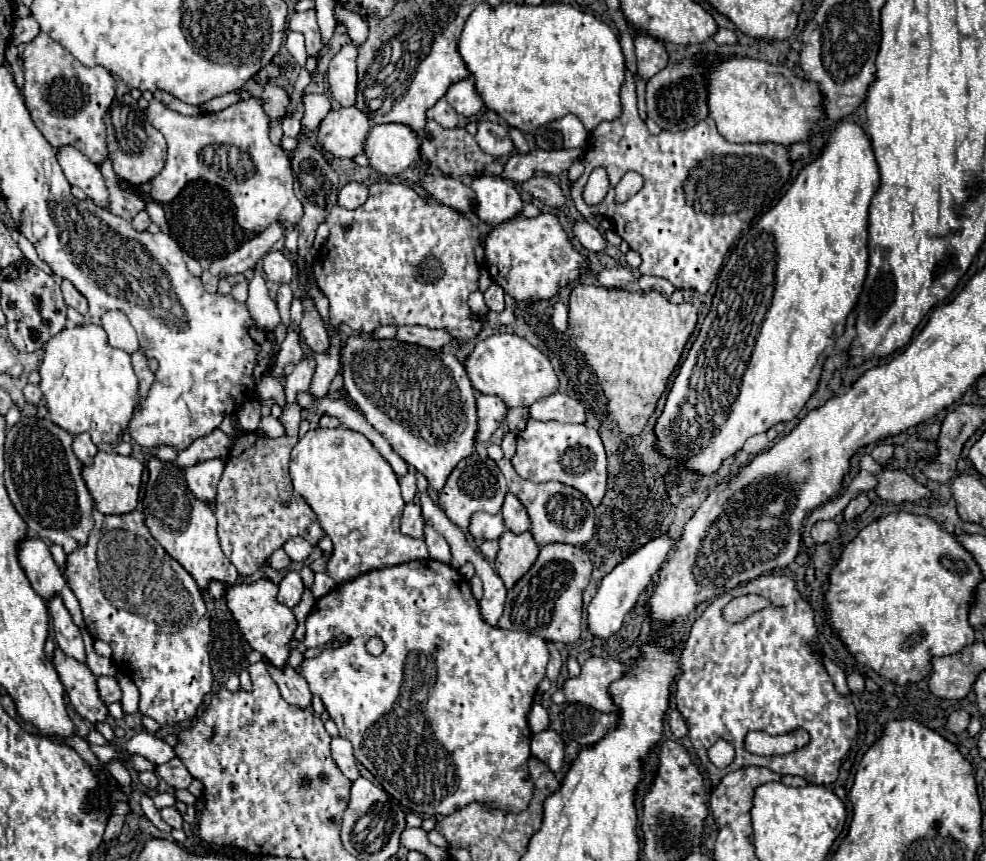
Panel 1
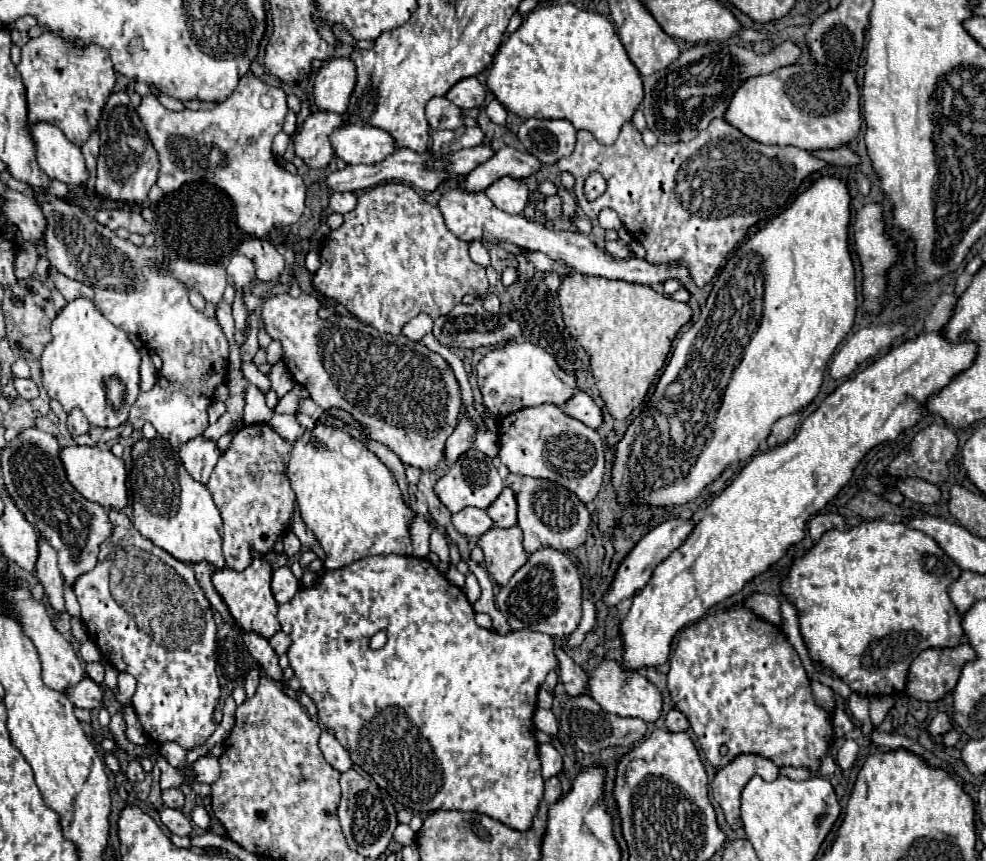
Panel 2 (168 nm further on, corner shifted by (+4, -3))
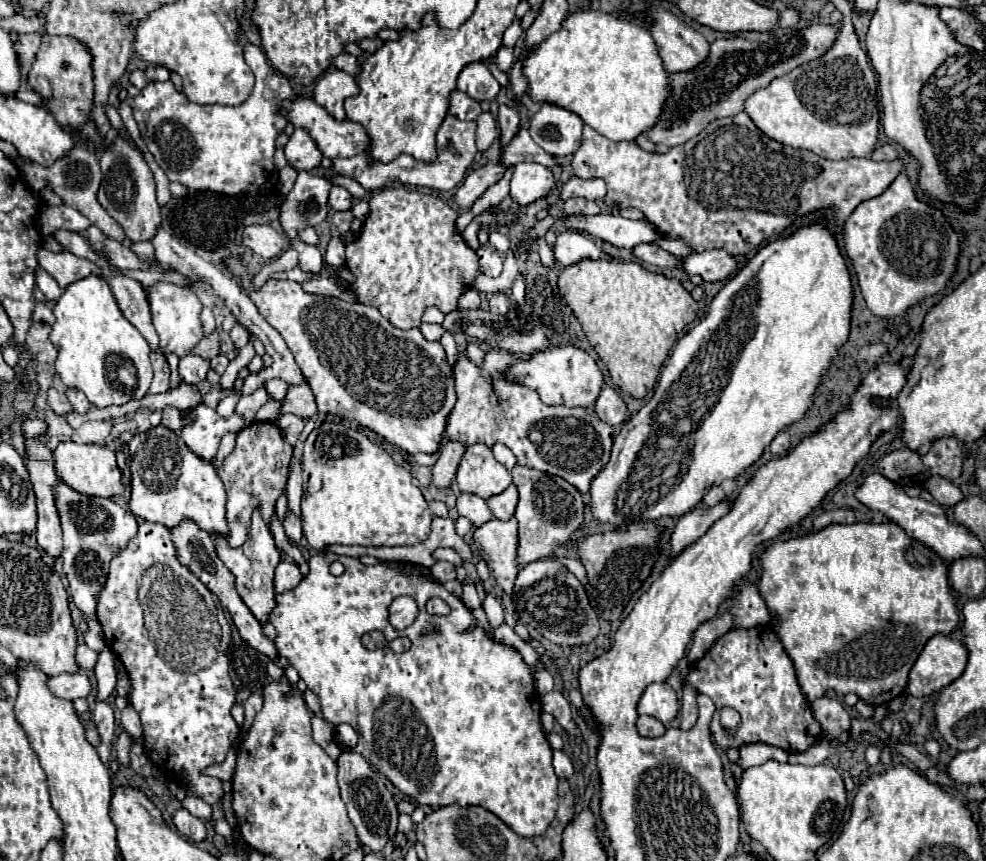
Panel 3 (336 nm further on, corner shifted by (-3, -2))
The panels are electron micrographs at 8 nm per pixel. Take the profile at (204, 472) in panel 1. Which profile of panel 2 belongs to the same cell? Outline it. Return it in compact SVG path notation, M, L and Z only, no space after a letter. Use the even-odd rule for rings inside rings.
M200 435L200 437L190 439L186 445L182 445L178 455L180 455L186 471L192 475L192 479L206 485L208 479L210 479L212 469L218 463L220 451L218 451L214 441L206 441Z

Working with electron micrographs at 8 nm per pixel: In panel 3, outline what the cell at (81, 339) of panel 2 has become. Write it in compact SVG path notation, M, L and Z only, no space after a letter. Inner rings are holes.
M89 274L87 278L81 278L77 282L69 284L63 290L61 298L55 302L53 314L55 314L55 324L49 334L49 340L53 342L53 346L59 352L59 356L55 360L55 370L65 386L71 386L71 388L75 386L77 390L81 390L89 398L89 402L95 404L97 408L105 408L105 406L113 406L113 404L121 406L133 398L143 398L147 394L151 378L153 378L153 370L151 370L151 362L149 362L151 348L149 348L147 340L141 336L141 332L123 316L109 284L103 276Z

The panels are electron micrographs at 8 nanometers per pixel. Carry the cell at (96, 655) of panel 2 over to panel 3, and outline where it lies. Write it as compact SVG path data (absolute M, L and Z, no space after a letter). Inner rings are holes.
M81 644L79 648L77 648L77 654L75 654L75 662L77 662L77 666L81 668L81 670L93 670L95 668L95 664L97 664L97 652L95 650L91 650L91 648L87 648L85 644Z

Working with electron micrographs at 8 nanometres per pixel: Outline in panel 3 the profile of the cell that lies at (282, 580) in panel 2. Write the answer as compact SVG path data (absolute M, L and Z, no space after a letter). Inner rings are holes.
M279 562L279 566L275 568L275 592L281 594L293 590L301 582L301 578L303 576L295 562Z

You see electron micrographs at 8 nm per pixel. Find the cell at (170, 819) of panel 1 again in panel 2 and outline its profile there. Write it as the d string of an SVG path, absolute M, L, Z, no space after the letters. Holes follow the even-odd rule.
M166 807L160 811L160 819L174 835L190 835L190 819L182 811Z

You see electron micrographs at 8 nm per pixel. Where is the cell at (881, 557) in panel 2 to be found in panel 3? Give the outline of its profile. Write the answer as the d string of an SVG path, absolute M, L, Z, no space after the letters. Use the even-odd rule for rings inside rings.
M893 522L831 524L803 538L777 540L759 554L759 564L763 570L759 594L771 616L777 614L777 622L771 626L793 660L807 702L825 696L829 690L833 690L837 698L857 694L871 706L887 704L887 700L891 702L905 690L907 674L927 640L937 632L951 634L959 624L955 600L949 592L949 564L927 546L907 538Z

